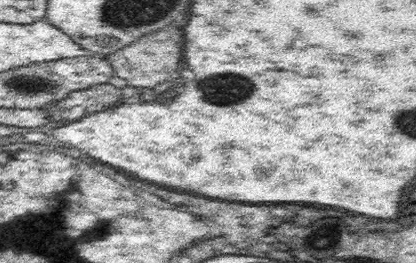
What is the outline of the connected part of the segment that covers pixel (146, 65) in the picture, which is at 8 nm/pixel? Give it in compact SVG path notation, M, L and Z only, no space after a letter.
M172 24L156 30L152 34L144 34L122 50L104 56L110 61L115 76L126 80L126 84L140 88L154 88L157 84L170 80L176 73L178 62L182 58L182 32Z

